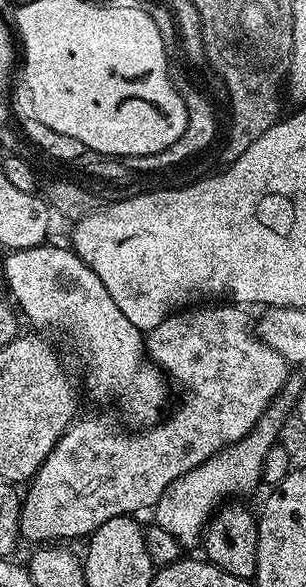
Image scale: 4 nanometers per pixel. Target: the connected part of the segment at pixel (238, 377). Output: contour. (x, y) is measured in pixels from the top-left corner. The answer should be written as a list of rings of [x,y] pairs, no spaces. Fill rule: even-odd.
[[[199,305],[194,309],[180,310],[146,332],[145,346],[151,362],[168,380],[175,382],[176,379],[187,390],[183,404],[162,421],[146,429],[132,430],[132,435],[114,427],[107,419],[76,418],[59,438],[49,457],[45,457],[35,478],[30,480],[28,491],[22,496],[19,533],[26,542],[28,539],[34,545],[47,545],[52,541],[82,540],[105,525],[109,517],[134,516],[139,513],[135,511],[154,508],[161,493],[165,493],[177,477],[197,469],[197,465],[241,441],[241,437],[254,429],[267,406],[287,384],[289,364],[284,355],[277,354],[257,334],[253,319],[243,311],[246,310],[239,305]]]

